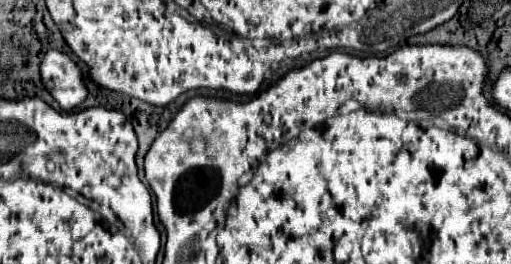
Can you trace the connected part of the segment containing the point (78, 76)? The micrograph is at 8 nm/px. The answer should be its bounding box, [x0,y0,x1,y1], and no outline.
[40,51,88,111]

